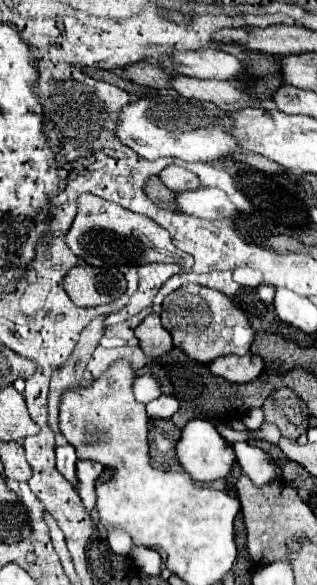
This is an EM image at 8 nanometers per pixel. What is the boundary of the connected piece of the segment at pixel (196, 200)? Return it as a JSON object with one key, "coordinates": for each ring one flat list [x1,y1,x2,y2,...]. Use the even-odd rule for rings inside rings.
{"coordinates":[[196,188,188,192,174,192,174,202,180,212,204,220,232,218,238,210,220,188]]}

